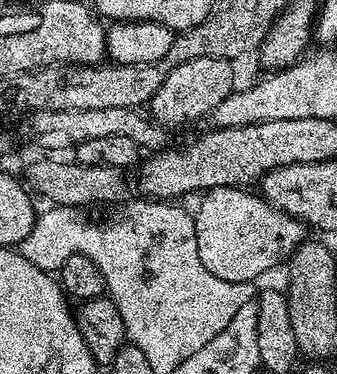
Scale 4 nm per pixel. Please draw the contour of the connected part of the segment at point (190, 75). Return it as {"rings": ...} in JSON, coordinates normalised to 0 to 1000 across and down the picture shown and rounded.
{"rings":[[[602,150],[549,166],[537,160],[525,171],[516,187],[504,184],[493,195],[484,225],[472,246],[460,246],[448,275],[451,313],[493,342],[549,337],[582,316],[617,318],[623,299],[650,289],[650,278],[662,278],[662,267],[674,267],[674,257],[697,238],[691,187],[680,179],[688,174],[671,158]]]}

